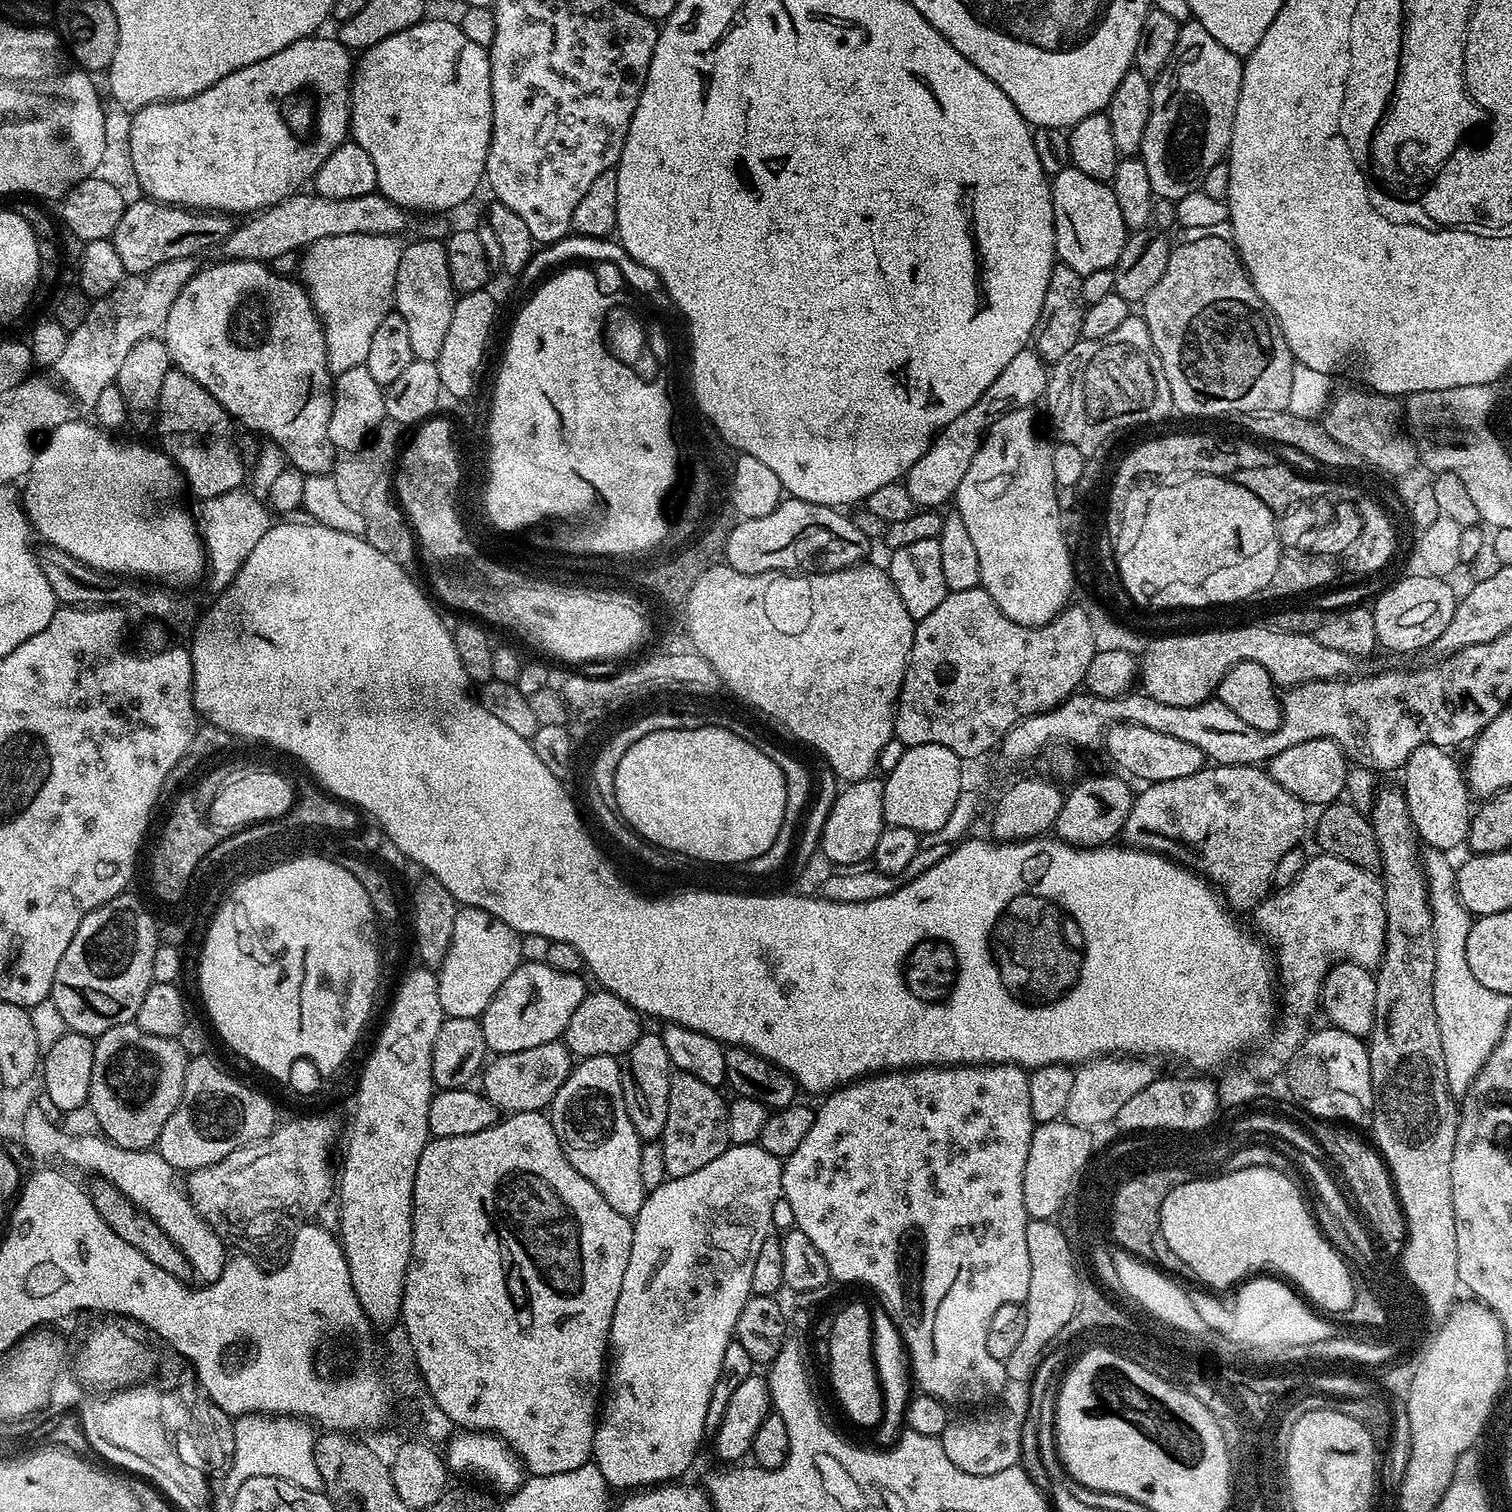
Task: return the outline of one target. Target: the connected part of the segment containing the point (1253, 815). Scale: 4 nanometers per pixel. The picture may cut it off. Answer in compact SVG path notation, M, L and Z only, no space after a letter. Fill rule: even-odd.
M1216 764L1186 778L1148 784L1135 793L1130 818L1126 818L1122 840L1125 845L1158 852L1207 878L1233 909L1255 909L1269 895L1278 861L1286 850L1297 847L1304 836L1309 809L1290 790L1282 790L1263 767L1255 764Z

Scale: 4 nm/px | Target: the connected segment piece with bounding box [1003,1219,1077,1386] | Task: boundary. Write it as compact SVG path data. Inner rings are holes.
M1029 1219L1026 1226L1026 1251L1030 1253L1030 1290L1024 1299L1024 1313L1026 1314L1026 1331L1018 1341L1010 1358L1004 1361L1004 1369L1009 1381L1013 1385L1027 1385L1035 1378L1036 1371L1045 1358L1050 1347L1050 1339L1059 1331L1061 1324L1071 1316L1075 1303L1074 1279L1071 1262L1077 1255L1071 1252L1070 1243L1063 1227L1055 1219Z

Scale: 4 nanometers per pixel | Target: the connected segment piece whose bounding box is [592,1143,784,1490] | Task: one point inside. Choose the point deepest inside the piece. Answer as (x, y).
(694, 1243)

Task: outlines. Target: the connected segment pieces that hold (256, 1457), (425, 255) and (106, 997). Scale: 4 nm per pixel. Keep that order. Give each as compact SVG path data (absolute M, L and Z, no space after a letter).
M248 1413L237 1417L233 1424L234 1454L230 1457L228 1474L224 1480L227 1497L237 1493L247 1479L256 1477L278 1477L306 1490L323 1491L322 1474L314 1459L315 1435L309 1421L299 1417Z
M420 238L405 247L397 266L394 310L406 318L410 350L418 360L436 360L442 354L458 296L450 282L447 247L439 240Z
M125 890L119 896L110 898L110 902L90 910L90 914L82 918L74 938L70 938L70 946L66 946L62 962L58 962L50 999L54 1006L58 1006L62 1018L66 1018L69 1032L95 1038L114 1026L133 1023L138 1014L138 1006L142 1006L142 998L146 998L146 990L150 990L154 982L152 975L154 950L158 943L158 924L157 921L152 921L143 902L130 893L131 891Z

